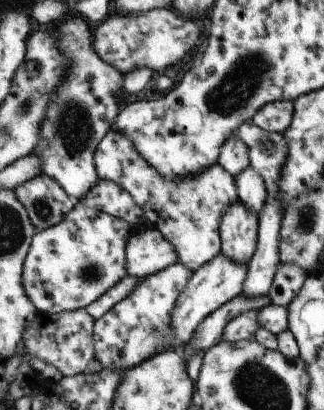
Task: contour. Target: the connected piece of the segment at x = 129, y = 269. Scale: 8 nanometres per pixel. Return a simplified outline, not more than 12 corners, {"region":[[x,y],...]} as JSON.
{"region":[[147,225],[125,243],[125,273],[147,277],[177,262]]}

